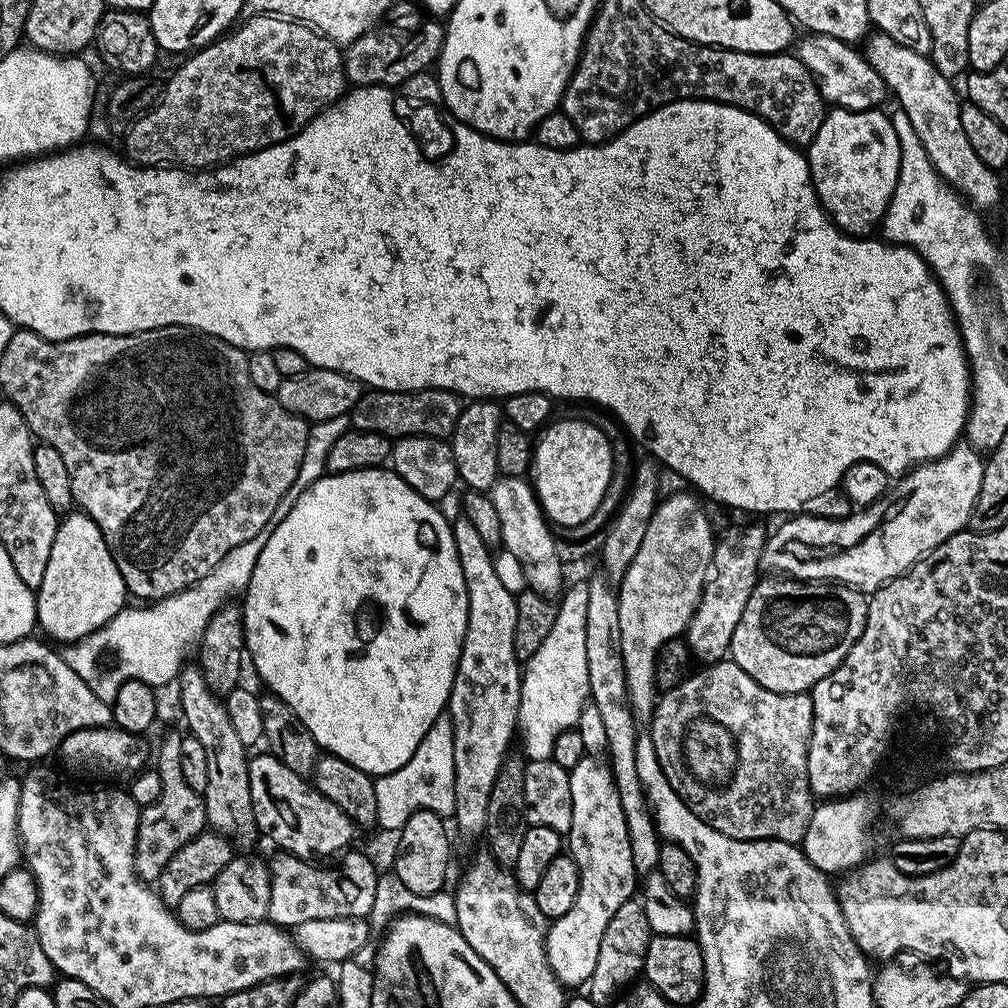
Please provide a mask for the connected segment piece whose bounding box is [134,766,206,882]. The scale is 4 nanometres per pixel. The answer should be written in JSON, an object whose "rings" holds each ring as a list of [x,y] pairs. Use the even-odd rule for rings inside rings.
{"rings":[[[178,766],[161,767],[159,774],[162,778],[162,794],[158,794],[155,802],[141,811],[136,835],[134,866],[136,873],[145,882],[159,881],[162,870],[166,870],[166,862],[170,862],[170,858],[174,858],[174,854],[178,854],[186,842],[190,842],[206,828],[201,793],[194,791],[190,782],[182,778],[182,770]]]}

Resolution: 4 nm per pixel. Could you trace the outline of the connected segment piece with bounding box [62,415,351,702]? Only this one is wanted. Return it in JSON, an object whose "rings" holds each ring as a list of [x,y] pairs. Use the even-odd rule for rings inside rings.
{"rings":[[[349,415],[313,421],[309,425],[306,451],[294,484],[279,499],[266,526],[254,538],[250,538],[250,542],[234,546],[234,550],[230,550],[230,554],[226,554],[226,558],[222,558],[222,562],[218,562],[218,566],[214,566],[214,570],[210,570],[206,578],[198,578],[198,582],[191,588],[140,606],[144,608],[125,606],[114,618],[110,618],[110,622],[106,622],[106,626],[67,645],[62,655],[70,670],[74,670],[74,674],[78,674],[78,678],[82,678],[82,682],[86,682],[86,686],[90,686],[94,694],[98,694],[98,698],[109,702],[114,694],[118,694],[118,686],[122,686],[122,682],[141,680],[153,686],[168,684],[171,680],[173,683],[179,677],[180,669],[185,667],[187,660],[184,659],[187,658],[188,651],[191,653],[197,647],[211,616],[248,589],[250,574],[254,574],[254,565],[270,534],[286,518],[294,502],[298,502],[298,498],[310,485],[327,473],[325,462],[331,447],[350,429]]]}

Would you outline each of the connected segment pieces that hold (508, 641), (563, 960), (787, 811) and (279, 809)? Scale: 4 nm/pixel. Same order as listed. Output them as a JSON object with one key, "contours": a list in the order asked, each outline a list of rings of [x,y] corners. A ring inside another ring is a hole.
{"contours":[[[[460,518],[452,524],[454,546],[458,550],[458,562],[462,566],[462,578],[468,595],[468,621],[456,677],[448,695],[447,715],[452,718],[454,730],[454,821],[464,836],[479,837],[486,826],[486,806],[490,806],[490,790],[494,790],[494,778],[502,762],[510,755],[508,747],[514,744],[520,718],[520,682],[522,664],[514,654],[514,625],[518,623],[516,596],[502,586],[494,570],[494,552],[474,530],[469,520]]],[[[586,754],[568,774],[572,829],[566,833],[566,848],[578,866],[580,889],[578,898],[574,898],[574,906],[570,906],[562,918],[551,921],[544,936],[550,970],[568,990],[576,990],[572,988],[579,984],[580,987],[587,985],[597,965],[598,950],[607,923],[623,903],[633,899],[638,888],[638,873],[630,850],[630,834],[616,789],[616,779],[612,776],[611,767],[601,760]]],[[[731,658],[717,660],[715,664],[709,664],[701,667],[701,669],[701,672],[698,673],[697,676],[692,676],[693,674],[685,675],[678,686],[674,686],[657,699],[651,720],[658,720],[658,722],[668,722],[668,718],[672,718],[672,720],[686,720],[686,718],[692,718],[692,716],[696,716],[696,714],[708,714],[708,712],[710,712],[714,718],[720,718],[724,724],[728,724],[730,728],[734,728],[736,734],[738,734],[738,740],[740,740],[740,774],[738,774],[738,788],[740,788],[740,786],[748,786],[748,788],[752,786],[752,788],[756,788],[756,810],[754,810],[754,812],[732,812],[732,833],[728,836],[730,838],[738,838],[739,840],[781,840],[787,844],[799,845],[806,834],[806,826],[810,826],[810,818],[812,817],[814,807],[814,797],[810,790],[810,778],[806,770],[808,743],[810,742],[812,723],[814,722],[811,695],[809,695],[808,692],[785,694],[783,692],[771,692],[770,690],[766,690],[761,684],[754,682],[754,678],[750,678],[750,674],[746,674],[746,670],[742,670],[742,666],[738,666]]],[[[271,754],[263,755],[253,755],[248,761],[250,798],[257,829],[263,835],[265,832],[277,844],[275,847],[279,851],[289,852],[291,856],[300,856],[304,860],[343,853],[351,845],[348,843],[352,835],[358,832],[352,819],[279,758]]]]}

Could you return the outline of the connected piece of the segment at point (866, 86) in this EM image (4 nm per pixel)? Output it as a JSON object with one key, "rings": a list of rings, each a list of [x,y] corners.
{"rings":[[[836,34],[805,35],[805,40],[799,41],[799,44],[801,43],[798,49],[800,61],[816,79],[816,85],[829,105],[844,108],[847,112],[865,112],[871,108],[880,108],[883,105],[884,96],[889,95],[889,90],[882,82],[878,70],[874,70],[874,66],[870,66],[870,62],[864,59],[857,49],[855,52],[846,41],[839,40],[838,36]]]}

